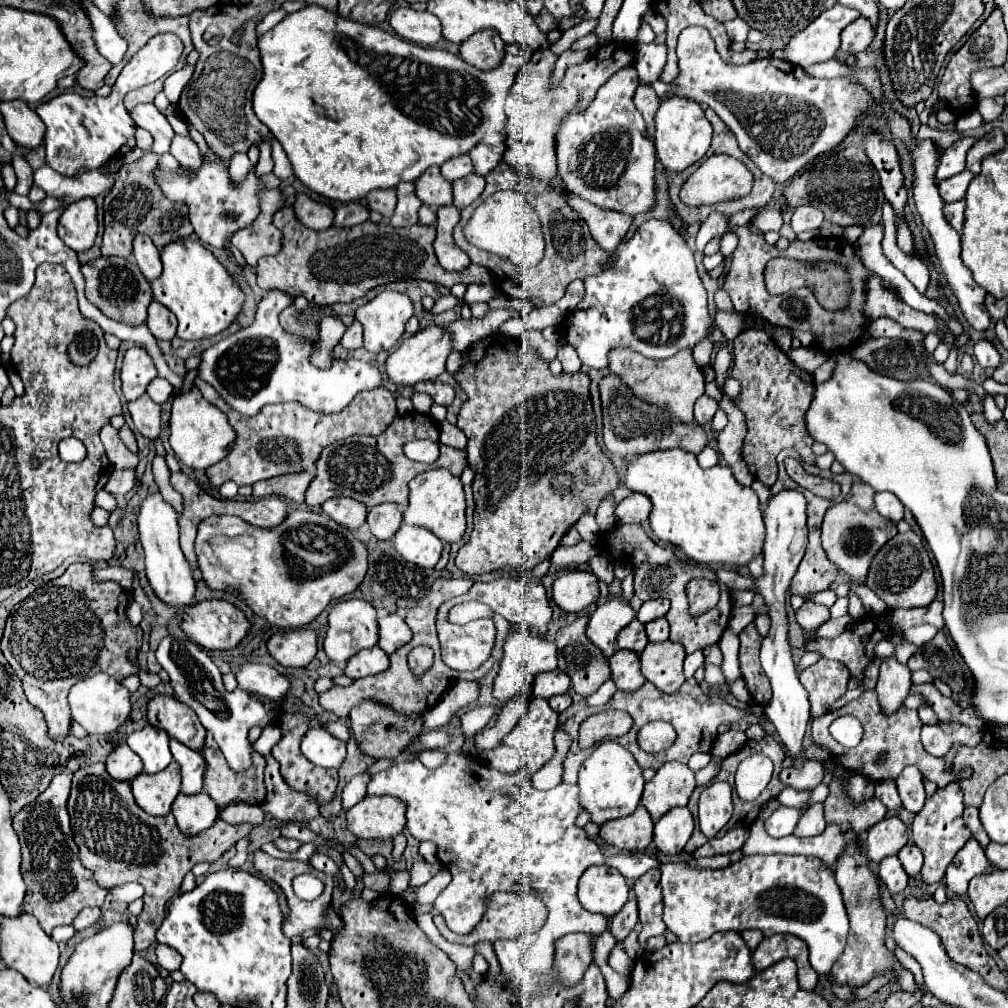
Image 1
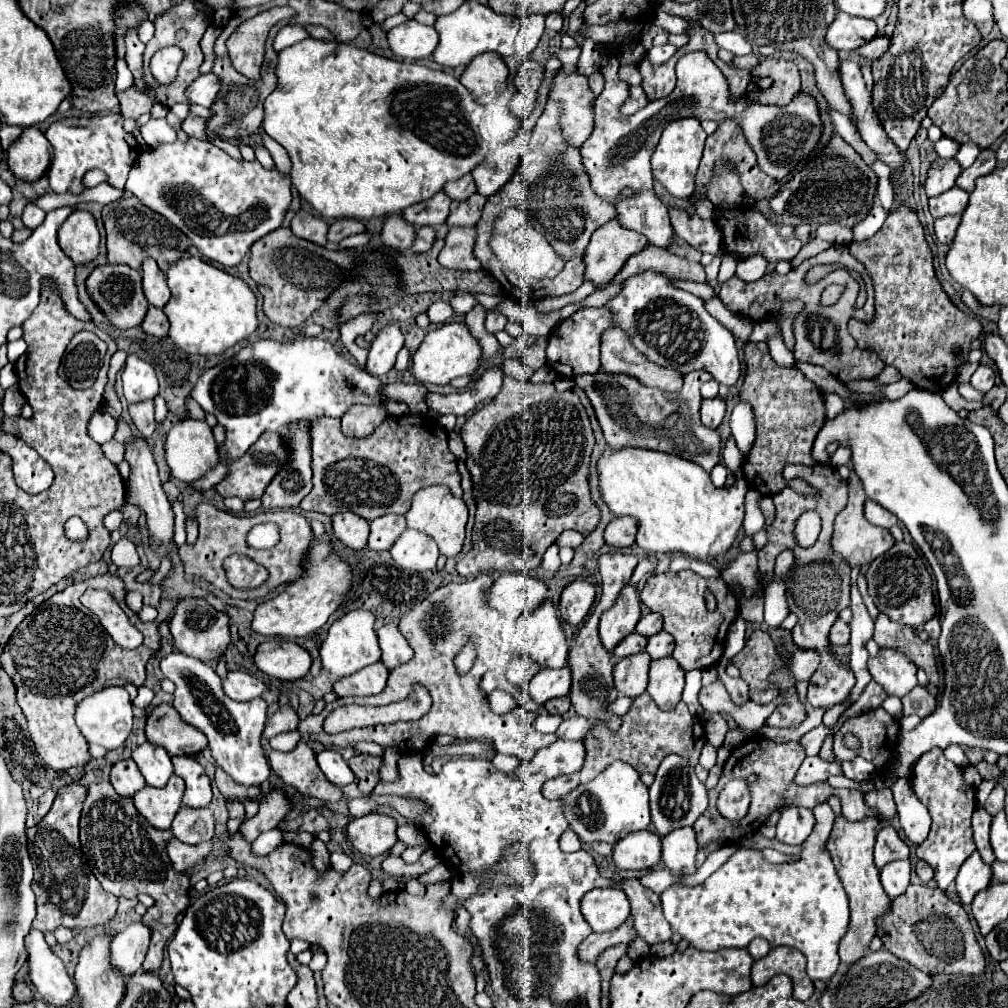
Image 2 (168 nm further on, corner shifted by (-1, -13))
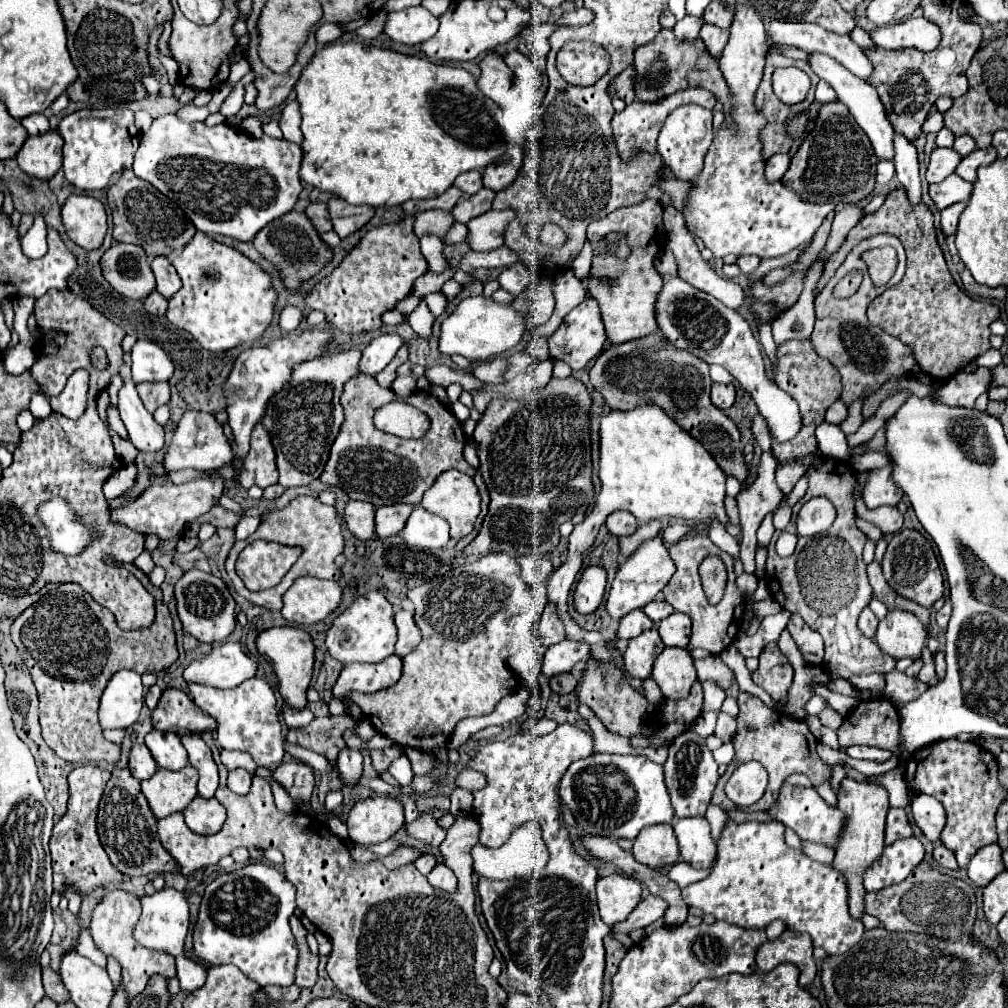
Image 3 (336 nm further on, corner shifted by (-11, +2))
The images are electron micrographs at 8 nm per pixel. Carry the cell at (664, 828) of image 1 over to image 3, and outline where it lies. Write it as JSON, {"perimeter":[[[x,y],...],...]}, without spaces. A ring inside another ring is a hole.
{"perimeter":[[[692,817],[692,819],[678,819],[674,825],[674,833],[680,845],[682,861],[690,863],[696,869],[710,867],[716,845],[710,839],[710,825],[706,817]]]}

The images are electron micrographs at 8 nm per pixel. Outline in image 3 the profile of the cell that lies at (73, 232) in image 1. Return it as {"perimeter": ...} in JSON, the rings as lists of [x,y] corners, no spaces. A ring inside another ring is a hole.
{"perimeter":[[[70,195],[62,205],[62,223],[68,237],[86,251],[98,249],[106,235],[106,209],[90,195]]]}

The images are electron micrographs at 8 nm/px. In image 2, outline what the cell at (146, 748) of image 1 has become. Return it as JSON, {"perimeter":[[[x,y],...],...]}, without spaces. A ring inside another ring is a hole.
{"perimeter":[[[144,742],[134,750],[132,758],[138,764],[148,786],[166,786],[166,782],[174,774],[170,754],[162,746]]]}

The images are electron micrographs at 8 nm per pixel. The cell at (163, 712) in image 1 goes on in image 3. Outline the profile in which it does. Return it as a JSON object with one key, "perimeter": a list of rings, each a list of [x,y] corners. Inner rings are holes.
{"perimeter":[[[168,687],[162,691],[158,707],[152,711],[154,729],[178,733],[204,733],[216,729],[216,719],[196,709],[194,701],[180,689]]]}

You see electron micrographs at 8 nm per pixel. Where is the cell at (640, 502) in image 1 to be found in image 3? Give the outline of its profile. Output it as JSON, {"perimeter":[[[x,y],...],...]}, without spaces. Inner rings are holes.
{"perimeter":[[[616,511],[616,513],[608,515],[606,527],[616,537],[622,537],[622,535],[632,535],[638,529],[638,521],[636,521],[636,517],[632,517],[632,513]]]}

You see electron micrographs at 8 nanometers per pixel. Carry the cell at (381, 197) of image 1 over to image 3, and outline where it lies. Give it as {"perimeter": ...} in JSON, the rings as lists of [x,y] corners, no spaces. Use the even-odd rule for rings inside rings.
{"perimeter":[[[420,211],[414,215],[414,233],[418,237],[440,233],[440,237],[446,235],[450,225],[454,223],[452,213],[444,211]]]}

